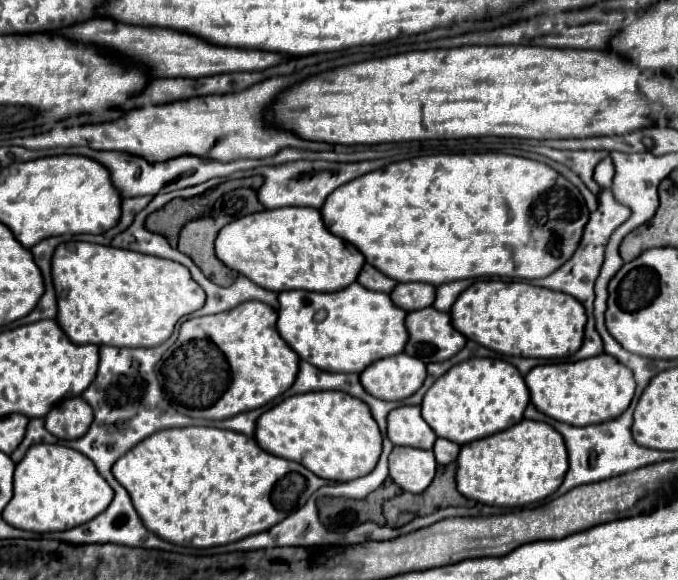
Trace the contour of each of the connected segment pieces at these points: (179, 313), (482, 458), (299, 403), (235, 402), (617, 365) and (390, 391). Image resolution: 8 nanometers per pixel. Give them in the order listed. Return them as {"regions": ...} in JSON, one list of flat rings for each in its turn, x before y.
{"regions":[[[61,242,55,248,51,262,51,276,57,294,57,322,73,344,111,344,117,348,153,348,165,342,179,318,199,310,205,304,205,292,197,292,189,270,185,266,133,250,89,244,89,242]],[[521,420,493,436,461,446,457,458,457,490,483,504,525,506,551,496,567,472,567,450,561,434,545,422]],[[337,390,305,392,281,400,259,416,255,440,265,452,301,462,307,470,331,482,369,474,381,454,381,432,365,402]],[[255,300,221,314,185,320,173,350,159,366,169,406,191,418,225,420,283,394,295,382,299,356,279,336,275,324,277,312]],[[609,354,591,356,579,362,535,366,525,376,525,384,531,394,531,404,537,410,571,426,589,426,613,420,627,410,635,394,631,370]],[[405,352,381,358,361,372,361,384,365,386,365,390,381,400,403,400,415,394,421,388,423,380,425,380,425,364,417,362,417,358,409,358]]]}

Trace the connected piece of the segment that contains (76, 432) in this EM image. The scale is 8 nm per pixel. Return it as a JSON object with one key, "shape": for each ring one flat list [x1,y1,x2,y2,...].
{"shape":[[67,398,59,402,45,418,45,428,61,438,75,440,81,438,93,422,93,410,83,398]]}

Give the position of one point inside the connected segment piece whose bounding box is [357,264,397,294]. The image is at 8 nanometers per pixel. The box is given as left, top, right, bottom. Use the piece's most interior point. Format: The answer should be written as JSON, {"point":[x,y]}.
{"point":[370,277]}

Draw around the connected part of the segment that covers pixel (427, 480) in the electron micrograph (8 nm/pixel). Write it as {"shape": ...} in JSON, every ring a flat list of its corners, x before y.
{"shape":[[395,446,389,454,389,476,397,486,413,494,421,494,431,484,435,468,433,450]]}

